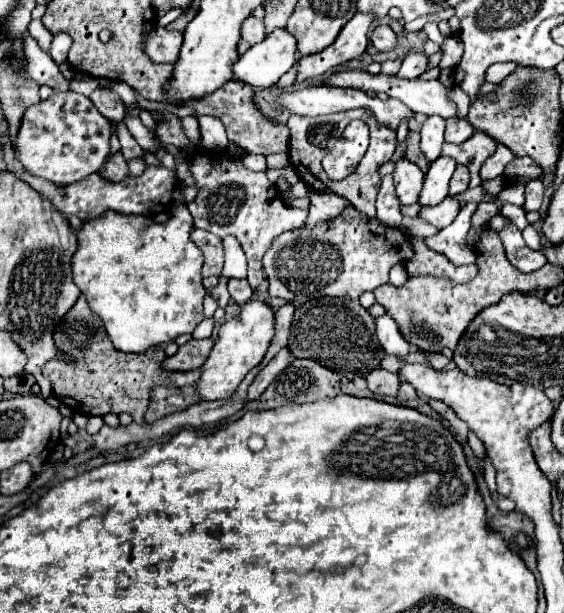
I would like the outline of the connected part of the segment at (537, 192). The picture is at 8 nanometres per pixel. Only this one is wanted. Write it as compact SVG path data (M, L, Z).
M531 180L525 186L525 210L539 210L544 197L545 187L541 180Z

